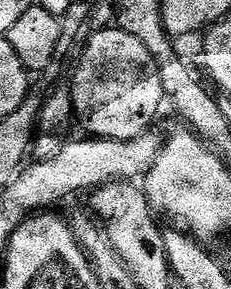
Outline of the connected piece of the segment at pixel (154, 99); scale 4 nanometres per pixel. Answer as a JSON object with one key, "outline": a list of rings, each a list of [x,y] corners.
{"outline":[[[117,27],[91,32],[85,41],[81,46],[82,58],[68,84],[70,102],[74,105],[73,116],[82,117],[90,132],[87,134],[103,141],[127,141],[151,132],[153,125],[150,124],[164,106],[166,92],[160,83],[158,65],[154,57],[148,55],[148,47]]]}

